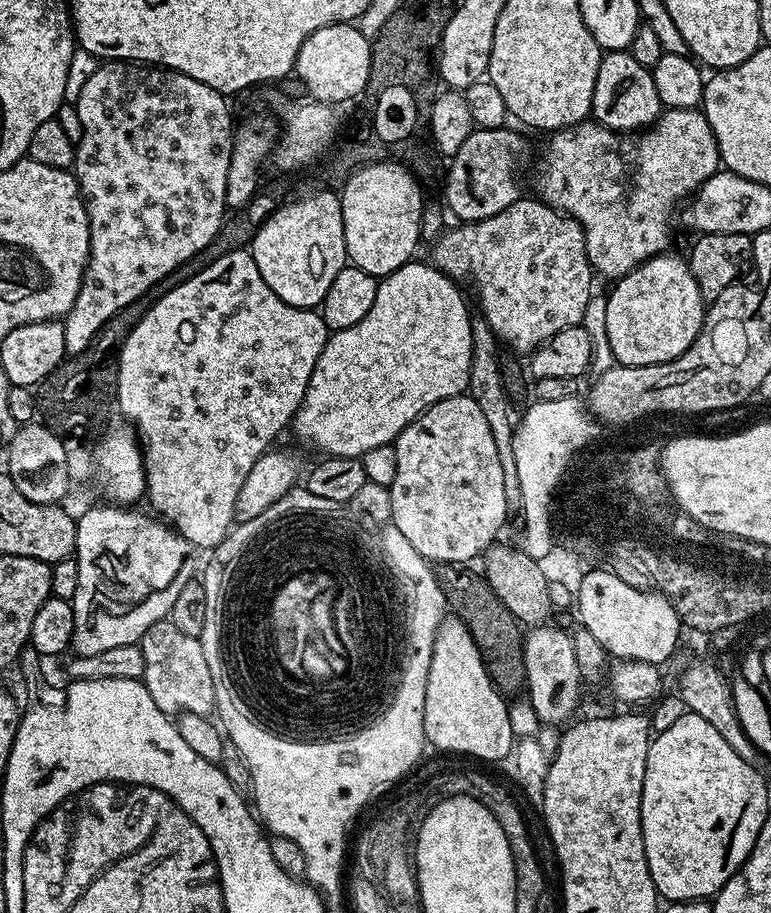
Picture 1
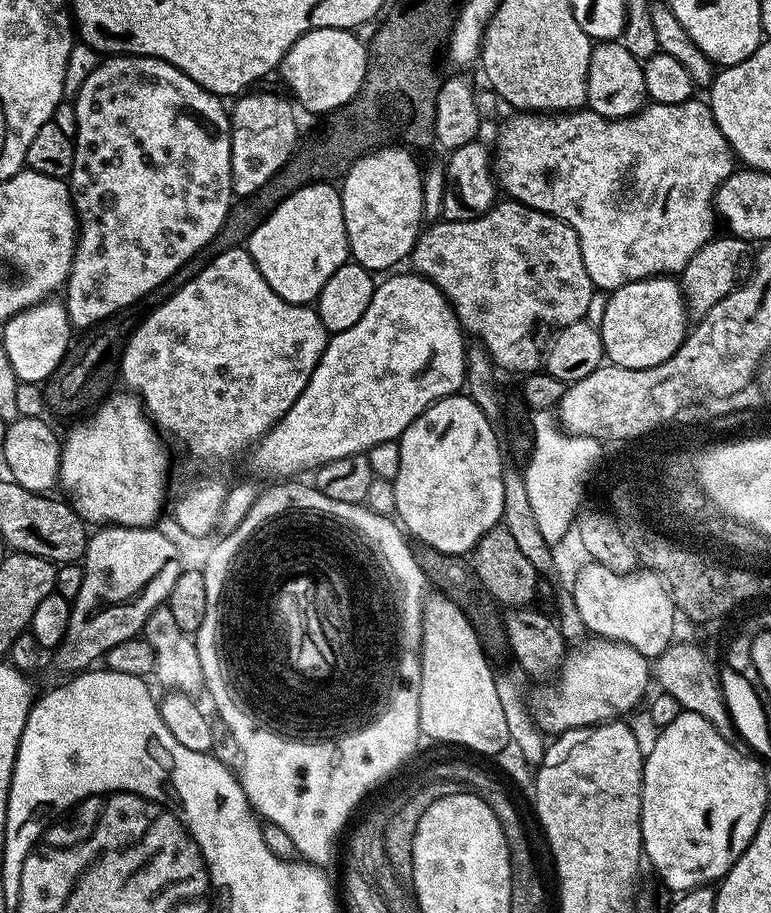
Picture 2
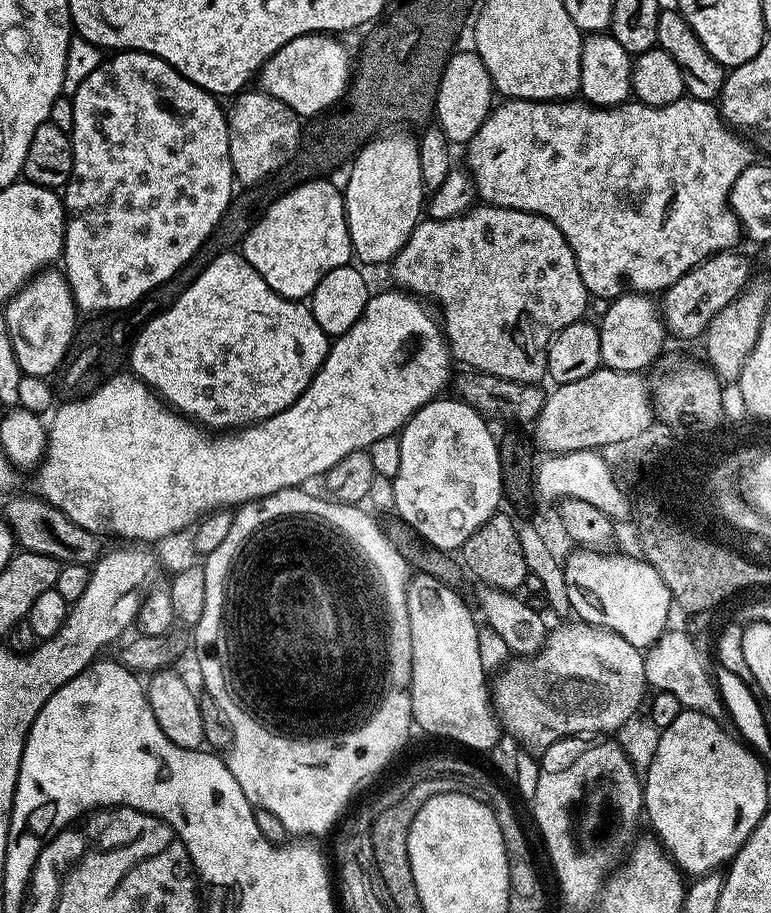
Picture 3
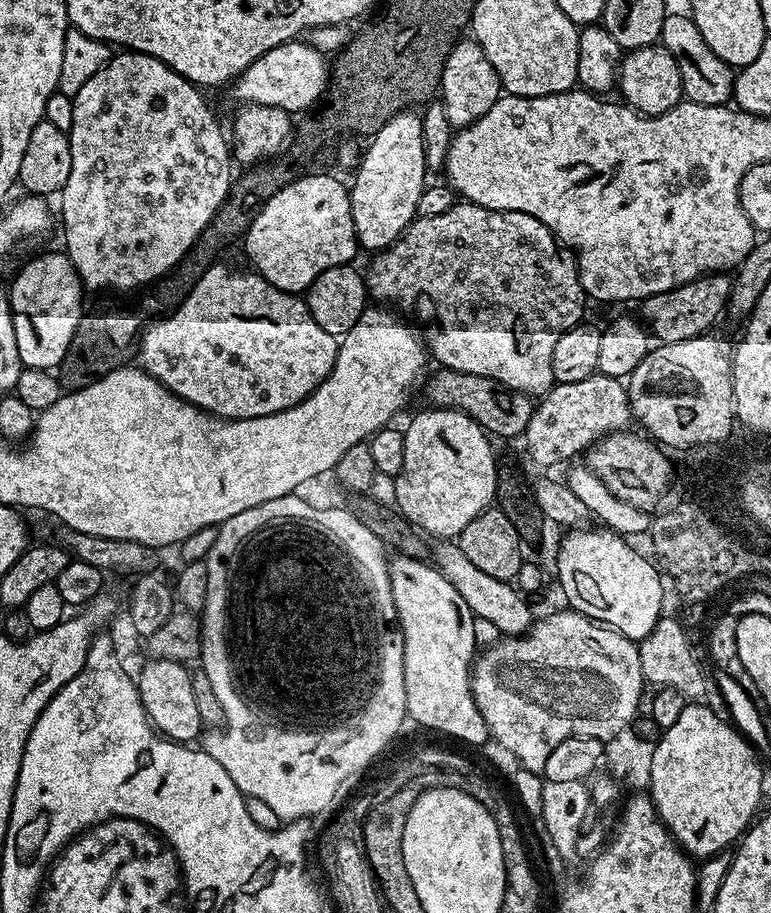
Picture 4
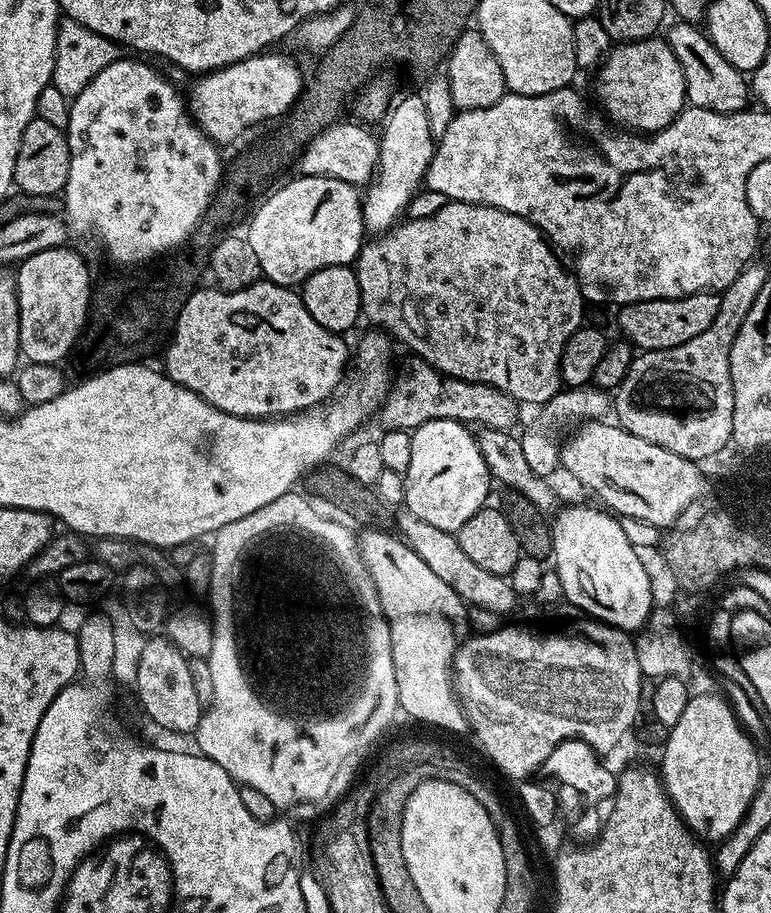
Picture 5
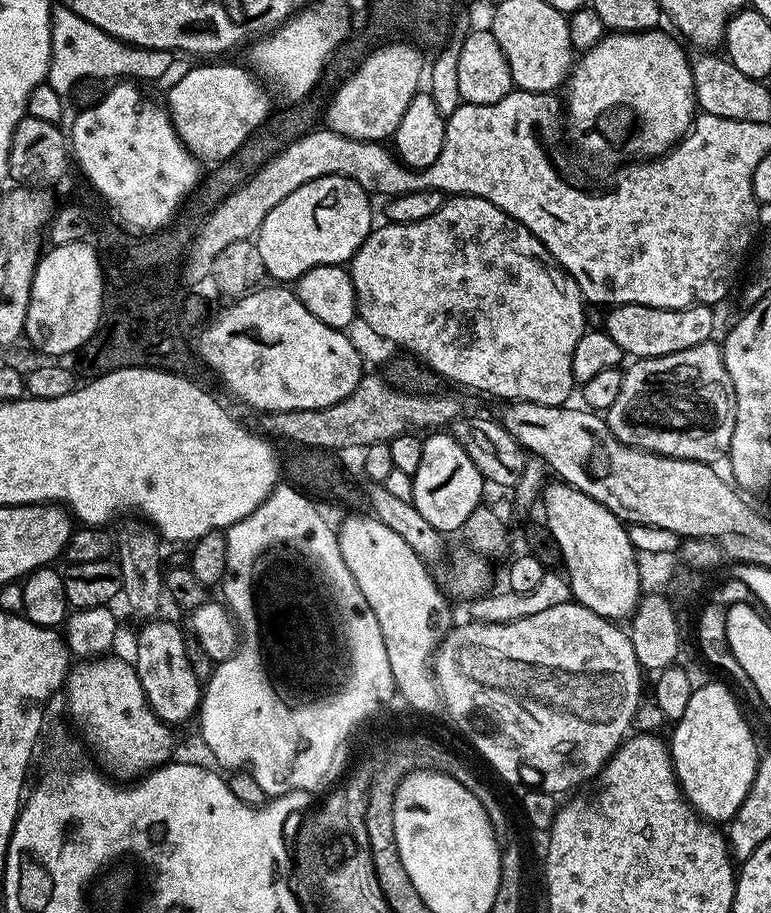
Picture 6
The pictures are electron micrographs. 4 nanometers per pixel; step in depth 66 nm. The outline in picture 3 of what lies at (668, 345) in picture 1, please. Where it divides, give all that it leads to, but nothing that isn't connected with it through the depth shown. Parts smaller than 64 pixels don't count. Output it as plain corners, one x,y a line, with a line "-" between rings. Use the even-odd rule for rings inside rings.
625,294
611,301
604,316
599,317
600,341
602,342
603,367
615,372
643,373
644,368
651,369
661,359
666,329
664,317
651,295
-
661,351
661,352
660,352
-
653,363
653,364
652,364
-
652,364
652,365
651,365

